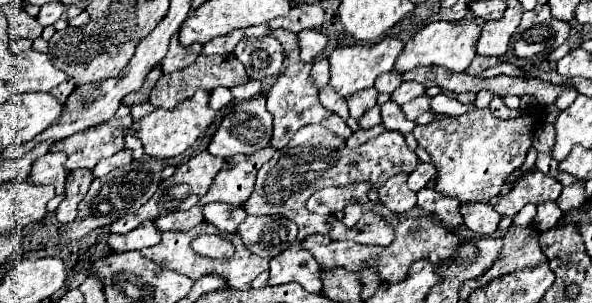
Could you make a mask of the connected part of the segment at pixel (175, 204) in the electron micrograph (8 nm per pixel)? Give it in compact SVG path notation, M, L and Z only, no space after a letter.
M201 151L199 155L195 155L193 159L189 159L187 163L179 165L177 167L177 173L161 183L161 187L155 191L155 195L151 197L149 203L145 203L143 207L139 207L135 213L123 215L115 223L111 223L111 227L109 227L111 233L129 233L129 231L133 231L137 225L141 225L147 219L153 221L153 219L157 219L163 213L169 213L169 211L185 211L185 209L197 205L197 201L207 193L209 185L213 183L215 175L219 173L221 165L223 165L223 159L213 157L209 151Z

